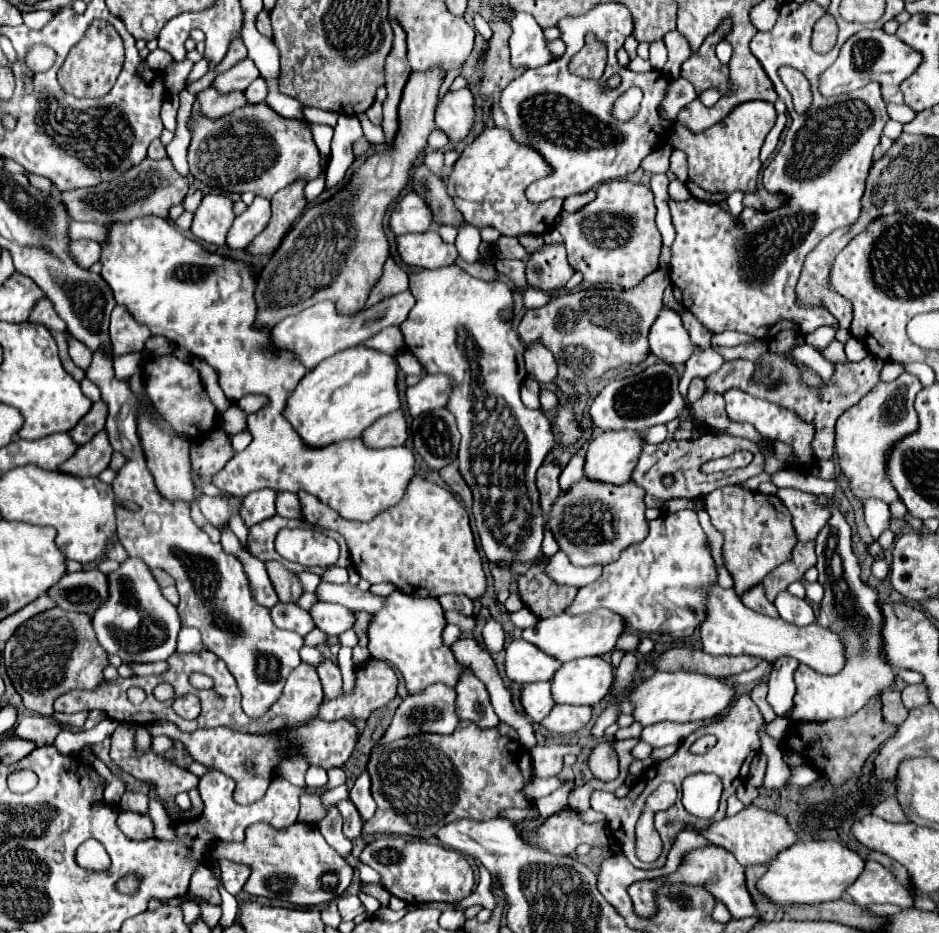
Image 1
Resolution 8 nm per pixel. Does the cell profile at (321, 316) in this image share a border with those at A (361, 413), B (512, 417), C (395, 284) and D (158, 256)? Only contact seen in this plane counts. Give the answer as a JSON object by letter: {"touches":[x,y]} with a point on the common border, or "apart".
{"A":{"touches":[334,353]},"B":{"touches":[411,308]},"C":{"touches":[386,296]},"D":{"touches":[287,349]}}

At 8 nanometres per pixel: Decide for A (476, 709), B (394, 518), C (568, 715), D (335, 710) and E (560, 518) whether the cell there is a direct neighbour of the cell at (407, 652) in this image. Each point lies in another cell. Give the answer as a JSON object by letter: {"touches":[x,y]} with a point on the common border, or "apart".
{"A":{"touches":[460,678]},"B":{"touches":[416,595]},"C":"apart","D":{"touches":[384,660]},"E":"apart"}

